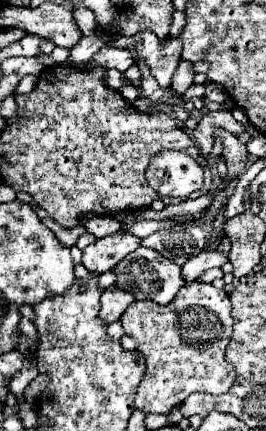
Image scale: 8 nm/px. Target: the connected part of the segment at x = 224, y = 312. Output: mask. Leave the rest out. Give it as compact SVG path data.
M208 283L184 285L170 305L158 305L144 301L134 301L120 317L124 333L136 341L136 351L146 359L146 373L136 391L136 409L144 413L168 413L172 407L182 405L182 401L196 391L210 395L222 395L230 389L234 381L232 367L224 361L226 347L232 339L232 305L224 289L216 289Z

